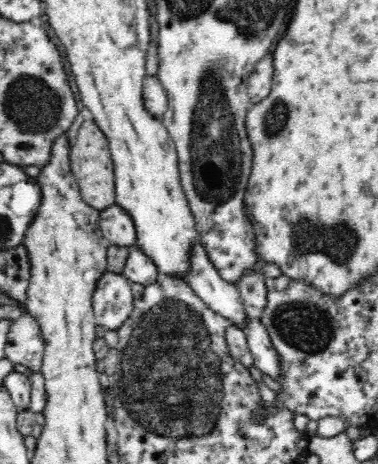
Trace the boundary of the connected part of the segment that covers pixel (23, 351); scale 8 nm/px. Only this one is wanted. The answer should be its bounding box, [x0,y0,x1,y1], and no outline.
[5,314,44,373]

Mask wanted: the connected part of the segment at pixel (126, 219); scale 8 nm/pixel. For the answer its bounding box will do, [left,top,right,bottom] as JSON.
[99,203,136,247]

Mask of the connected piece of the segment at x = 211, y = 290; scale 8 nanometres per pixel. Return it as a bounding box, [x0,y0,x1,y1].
[185,239,249,327]

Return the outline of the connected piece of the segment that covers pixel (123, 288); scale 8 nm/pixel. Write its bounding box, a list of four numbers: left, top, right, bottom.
[92,272,133,331]

